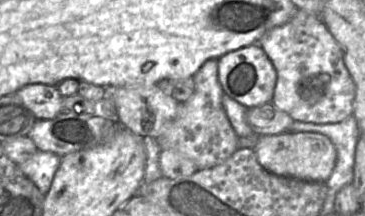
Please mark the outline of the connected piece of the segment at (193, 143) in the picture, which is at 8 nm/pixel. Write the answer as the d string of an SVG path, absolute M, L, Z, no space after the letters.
M218 59L207 60L194 75L194 80L193 95L187 101L179 103L174 122L156 139L161 150L175 150L202 170L224 162L240 147L239 137L222 105L224 91L218 80Z

